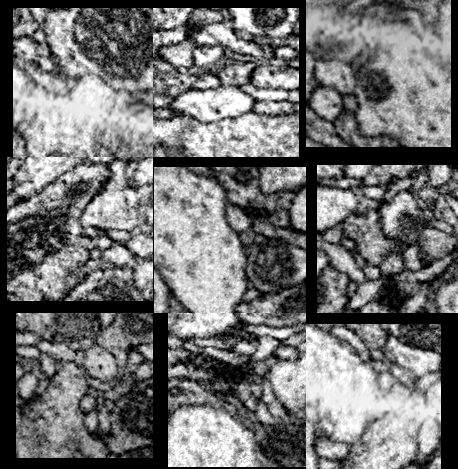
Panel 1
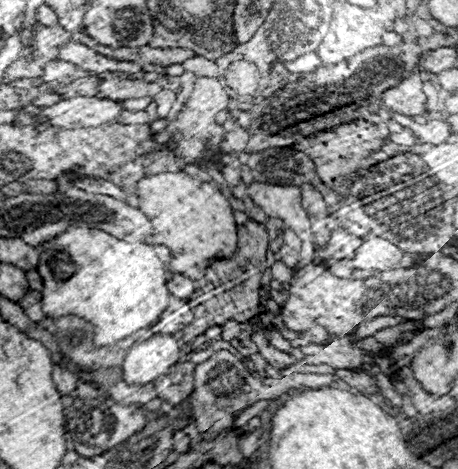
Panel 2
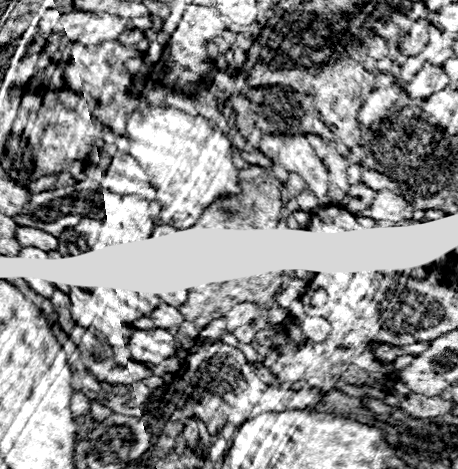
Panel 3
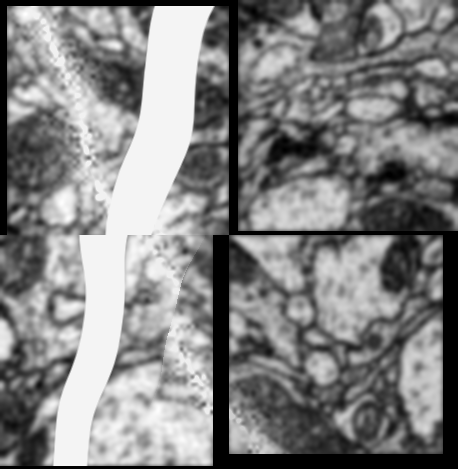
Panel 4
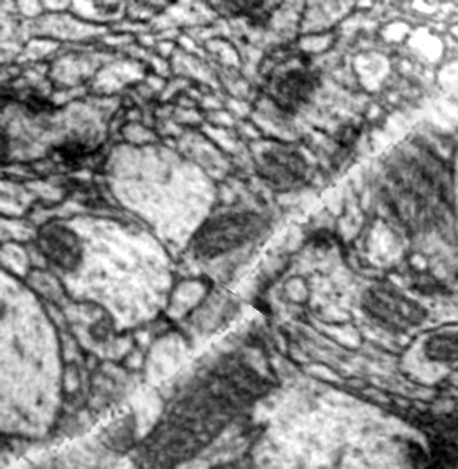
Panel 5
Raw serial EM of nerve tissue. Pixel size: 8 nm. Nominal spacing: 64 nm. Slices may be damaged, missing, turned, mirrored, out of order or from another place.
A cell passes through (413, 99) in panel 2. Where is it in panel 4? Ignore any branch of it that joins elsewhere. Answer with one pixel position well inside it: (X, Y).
(23, 49)

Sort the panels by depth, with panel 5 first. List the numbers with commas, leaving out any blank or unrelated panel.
5, 4, 3, 2, 1

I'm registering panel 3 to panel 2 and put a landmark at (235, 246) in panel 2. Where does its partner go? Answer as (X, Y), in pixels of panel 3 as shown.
(242, 194)

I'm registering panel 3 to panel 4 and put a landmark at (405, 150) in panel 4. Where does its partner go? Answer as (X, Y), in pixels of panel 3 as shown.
(86, 133)

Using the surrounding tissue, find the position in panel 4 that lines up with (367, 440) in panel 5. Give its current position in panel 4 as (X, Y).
(131, 404)

